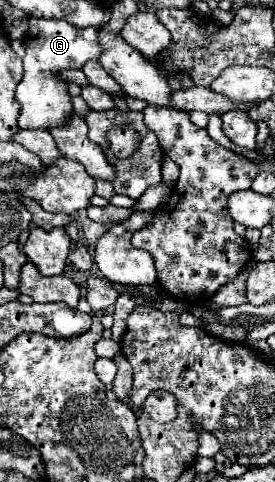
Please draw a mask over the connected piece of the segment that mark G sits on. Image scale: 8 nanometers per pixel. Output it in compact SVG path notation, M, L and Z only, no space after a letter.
M28 19L28 33L24 35L24 77L16 89L16 99L22 105L18 125L22 129L54 129L66 127L74 115L68 81L56 73L62 69L82 69L86 61L100 59L102 45L98 45L98 29L74 27L62 19Z

